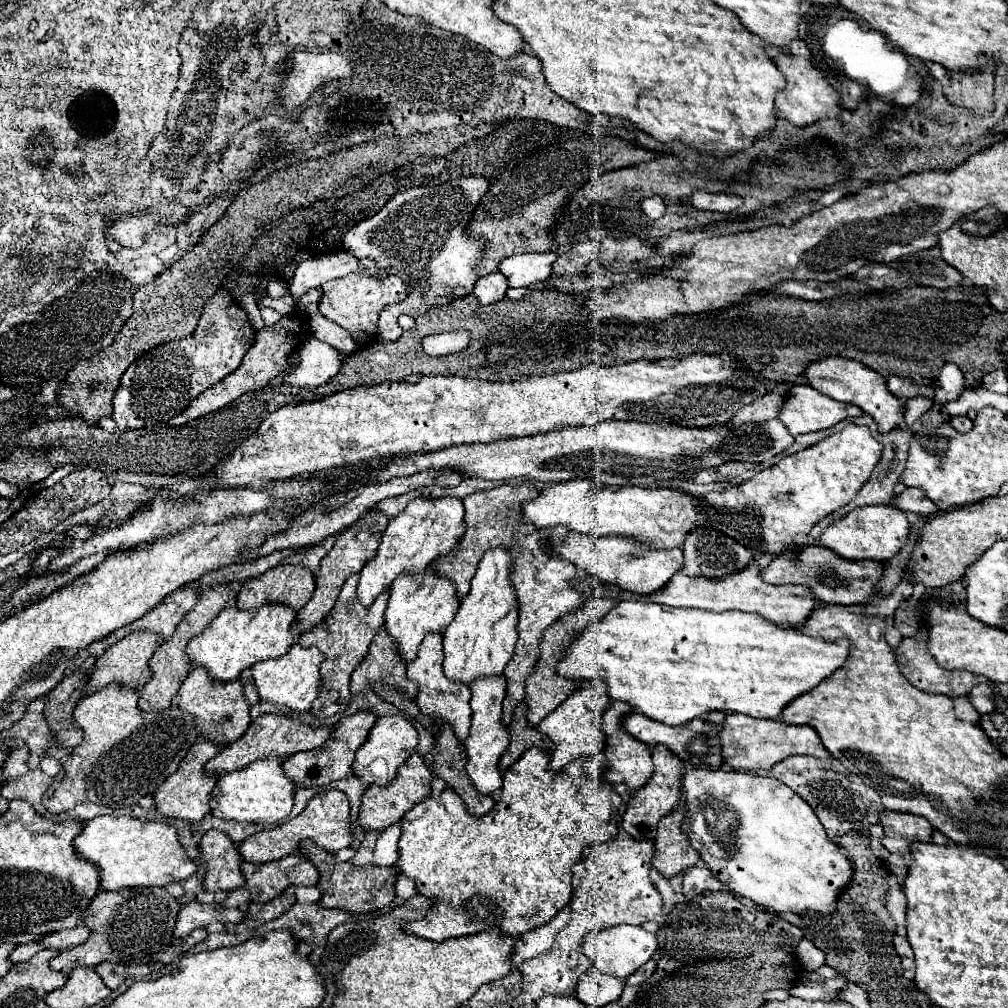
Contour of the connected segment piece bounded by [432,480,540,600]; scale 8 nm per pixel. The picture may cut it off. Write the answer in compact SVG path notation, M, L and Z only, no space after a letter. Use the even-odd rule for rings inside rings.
M526 480L526 482L514 484L514 486L504 484L504 486L498 486L492 490L474 492L464 498L466 532L460 536L460 544L456 546L456 550L452 554L444 554L440 560L436 560L432 564L434 570L438 570L438 574L446 574L454 580L454 584L458 586L458 600L462 600L468 594L470 580L486 550L490 550L494 546L506 546L506 548L512 546L512 536L518 530L522 530L524 536L532 534L536 530L534 524L526 524L522 518L522 504L530 502L536 494L540 494L540 490L530 480Z

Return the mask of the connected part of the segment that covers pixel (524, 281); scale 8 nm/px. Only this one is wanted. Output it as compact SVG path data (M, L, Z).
M556 252L544 254L520 254L508 256L498 264L498 272L508 278L510 288L528 288L536 282L544 282L552 274L552 264L558 258Z

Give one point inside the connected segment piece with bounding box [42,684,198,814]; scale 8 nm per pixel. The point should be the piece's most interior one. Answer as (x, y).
(118, 736)

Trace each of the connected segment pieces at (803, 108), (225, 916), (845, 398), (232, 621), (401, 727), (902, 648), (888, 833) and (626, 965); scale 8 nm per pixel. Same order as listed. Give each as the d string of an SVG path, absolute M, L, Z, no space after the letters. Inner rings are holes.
M780 54L776 58L776 66L788 82L788 90L776 96L776 108L780 110L780 118L788 120L790 124L794 124L798 128L804 128L804 126L810 126L814 122L824 120L826 116L828 118L840 116L842 106L840 106L838 92L828 84L828 80L824 80L820 70L816 70L808 60L804 60L802 56Z
M190 902L190 904L182 906L178 920L176 920L174 934L188 936L194 928L204 928L204 926L207 926L208 934L221 933L225 931L226 922L232 922L232 924L242 922L242 912L238 908L224 908L220 904Z
M830 356L828 360L820 360L820 364L810 364L808 372L804 374L804 380L816 388L818 392L836 398L846 404L860 406L868 416L872 416L878 424L878 430L882 434L894 430L904 420L904 406L902 402L888 390L886 378L872 368L856 362L856 360L840 360L838 356Z
M262 604L262 608L250 608L250 610L238 610L238 608L226 608L222 610L206 628L202 634L194 636L186 652L192 658L194 666L204 666L208 674L214 680L230 682L240 676L244 668L254 666L256 662L280 658L284 656L292 644L300 638L298 628L298 614L284 604Z
M400 714L380 716L376 720L376 724L372 726L368 740L356 752L354 774L360 776L362 780L368 780L368 784L384 786L396 778L398 766L416 750L416 746L418 746L418 730L408 718L404 718Z
M922 626L922 628L918 630L916 636L902 638L902 642L894 648L896 664L898 664L900 672L910 680L912 686L920 688L922 692L930 692L930 694L968 696L970 690L972 690L976 684L980 684L980 682L988 682L986 678L976 676L976 674L970 674L970 672L964 672L964 670L944 670L944 668L940 668L938 662L934 660L934 656L928 652L928 648L926 648L926 640L928 640L928 632L926 632L926 628Z
M882 810L878 816L884 828L884 838L880 842L892 854L908 854L912 840L930 842L932 826L922 816L896 810Z
M616 926L604 932L592 932L584 938L584 952L590 958L592 966L604 974L626 980L634 974L642 964L646 964L658 948L658 940L654 934L646 932L642 926Z

